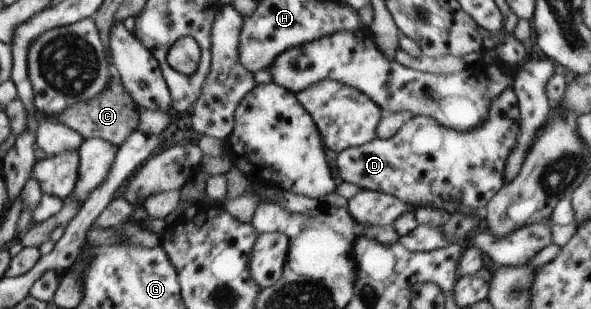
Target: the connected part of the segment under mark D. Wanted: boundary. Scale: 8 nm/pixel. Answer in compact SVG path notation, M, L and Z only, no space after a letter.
M511 87L494 99L490 105L487 119L474 130L459 133L447 129L444 125L436 124L423 116L412 116L396 131L392 138L373 138L365 145L340 151L336 157L338 175L344 182L356 185L360 190L373 190L393 196L410 205L432 207L438 201L453 201L471 210L484 210L486 203L504 185L503 172L512 149L516 146L519 135L519 110L516 93Z

